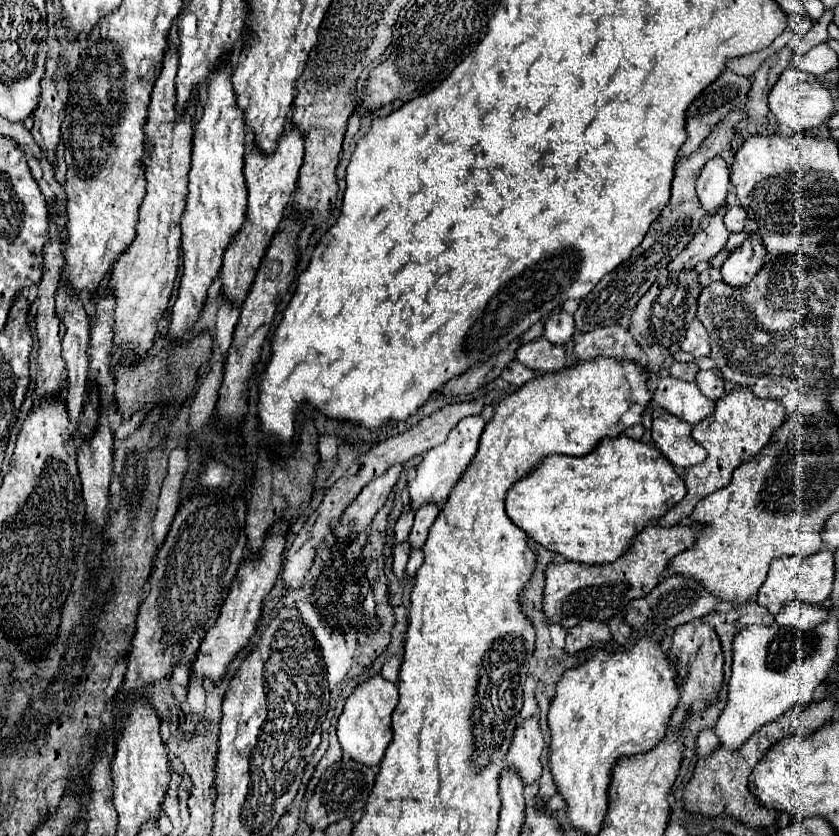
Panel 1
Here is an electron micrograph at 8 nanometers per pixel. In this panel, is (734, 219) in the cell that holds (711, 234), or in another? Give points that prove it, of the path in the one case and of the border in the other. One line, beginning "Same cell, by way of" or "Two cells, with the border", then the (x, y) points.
Two cells, with the border (727, 205), (724, 223), (726, 224), (726, 227), (728, 228), (728, 231), (731, 234)

